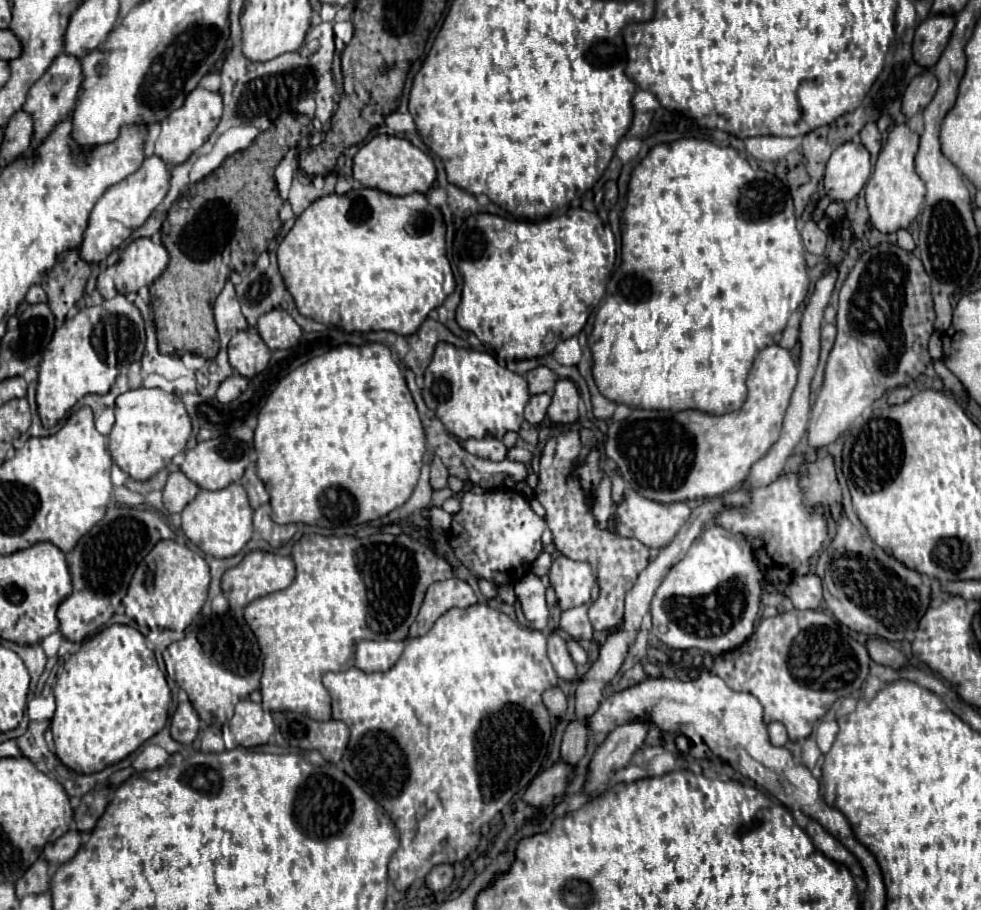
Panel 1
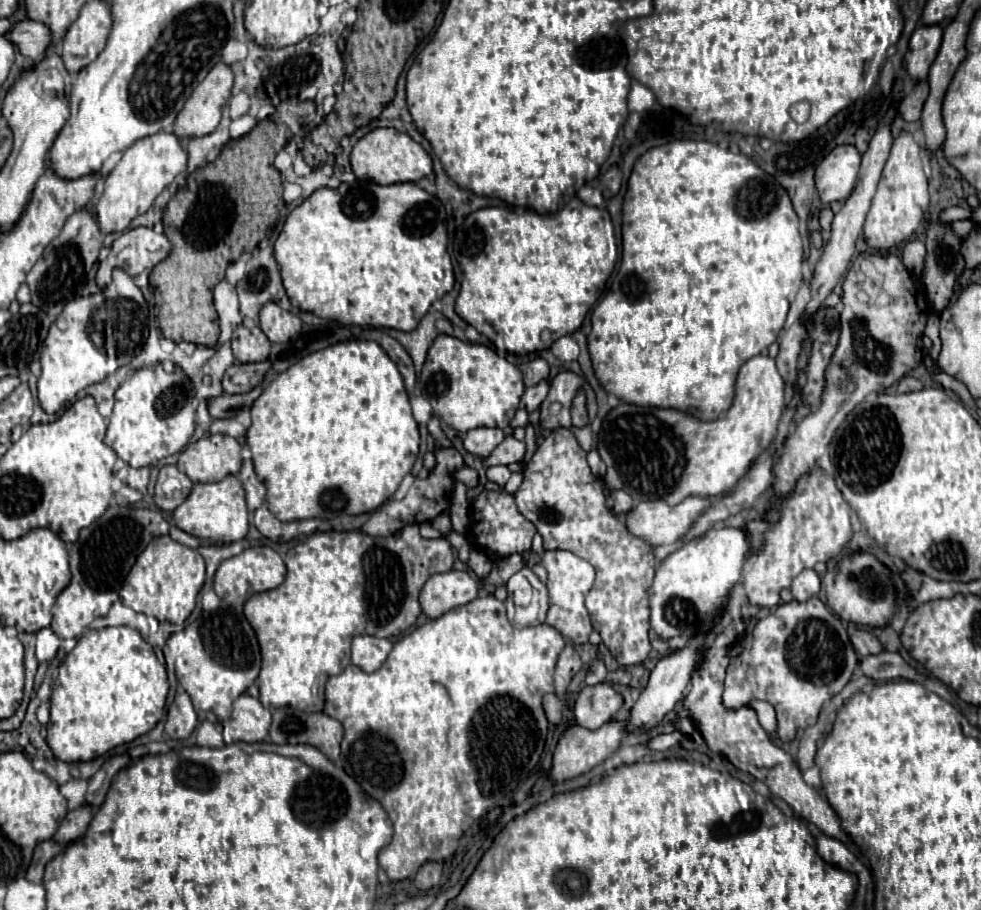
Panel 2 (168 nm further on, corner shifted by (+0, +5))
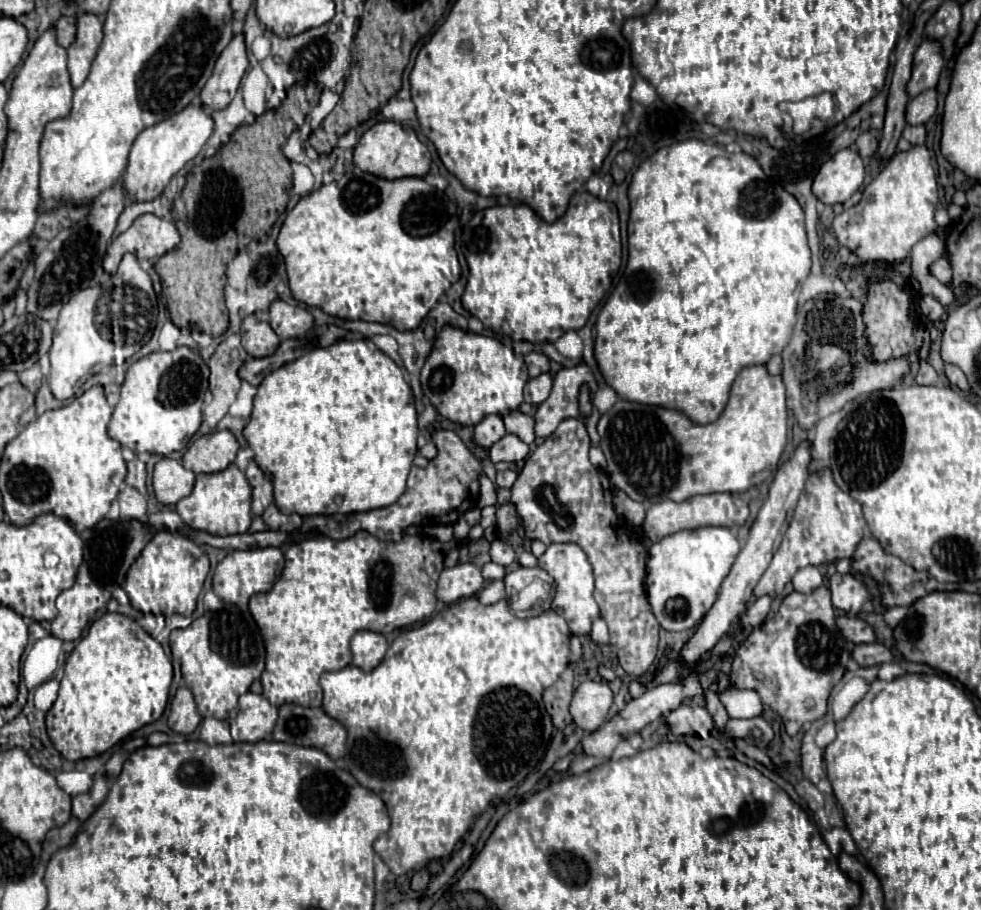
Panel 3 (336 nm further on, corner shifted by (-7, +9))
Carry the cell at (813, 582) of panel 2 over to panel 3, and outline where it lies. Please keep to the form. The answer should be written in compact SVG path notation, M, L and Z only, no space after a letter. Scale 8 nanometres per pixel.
M812 565L800 569L800 571L794 575L794 579L792 579L794 589L800 591L800 593L806 593L806 595L812 593L814 589L818 589L822 583L824 583L824 579L822 579L820 571L818 571L816 567L812 567Z

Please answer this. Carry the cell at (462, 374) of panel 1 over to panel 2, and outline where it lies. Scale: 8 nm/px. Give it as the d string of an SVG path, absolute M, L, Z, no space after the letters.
M451 335L435 337L419 379L421 393L431 403L435 415L463 433L475 427L507 427L525 391L521 371L499 357L494 348L461 341Z

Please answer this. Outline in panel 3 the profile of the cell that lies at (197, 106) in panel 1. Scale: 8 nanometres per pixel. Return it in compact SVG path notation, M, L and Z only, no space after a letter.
M236 35L218 57L214 73L200 93L200 103L212 111L226 109L238 91L246 67L248 67L248 57L244 47L244 37Z

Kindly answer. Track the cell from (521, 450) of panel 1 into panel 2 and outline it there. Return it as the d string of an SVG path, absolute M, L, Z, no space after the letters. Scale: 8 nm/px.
M505 437L505 441L501 445L497 445L493 449L493 453L485 459L485 465L487 467L493 467L493 465L511 465L511 463L517 463L521 461L525 455L525 443L523 441L517 441L515 437Z

